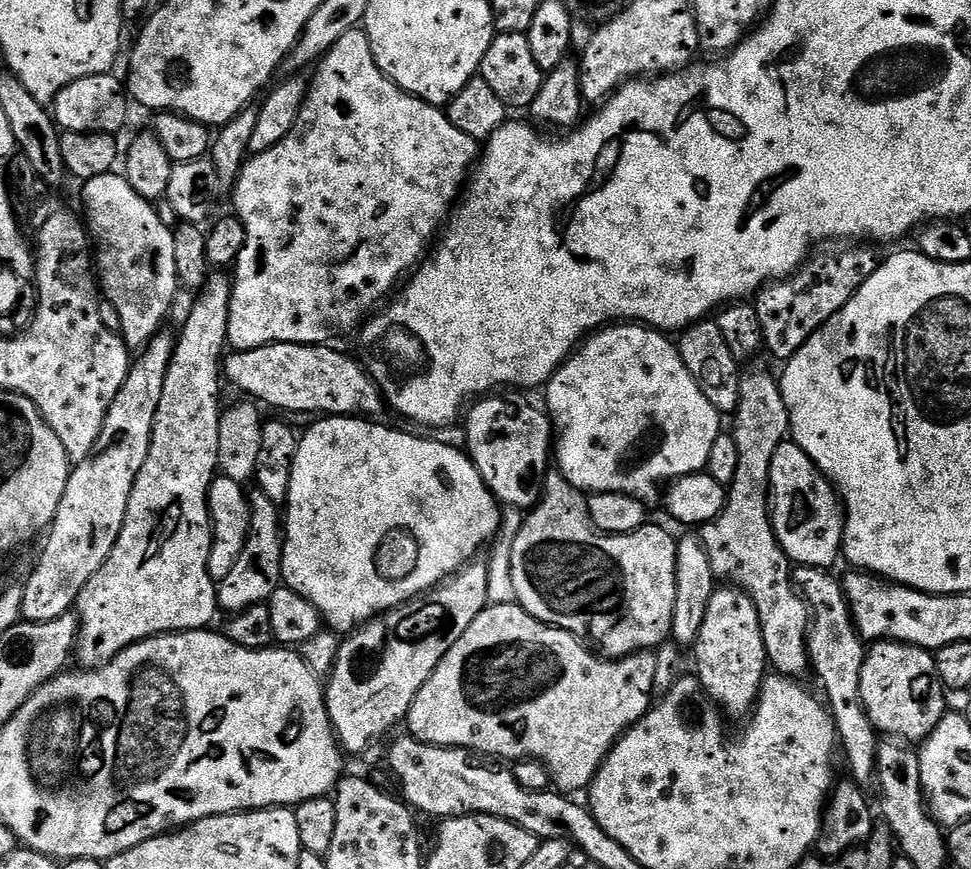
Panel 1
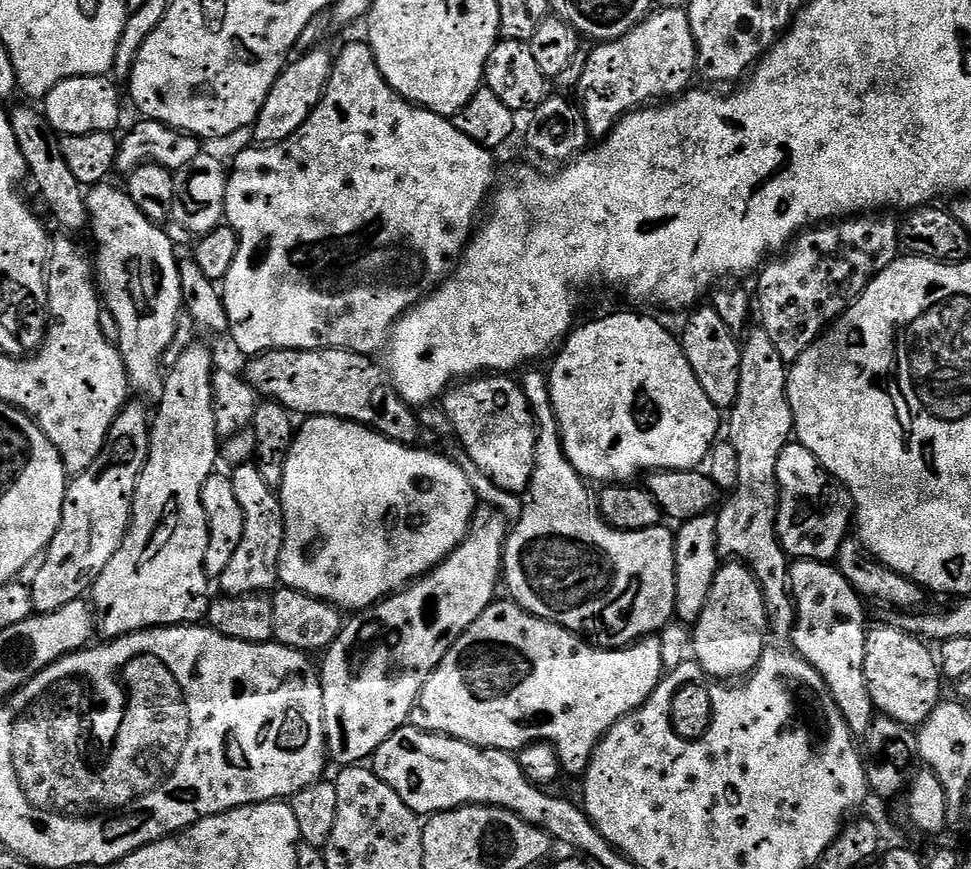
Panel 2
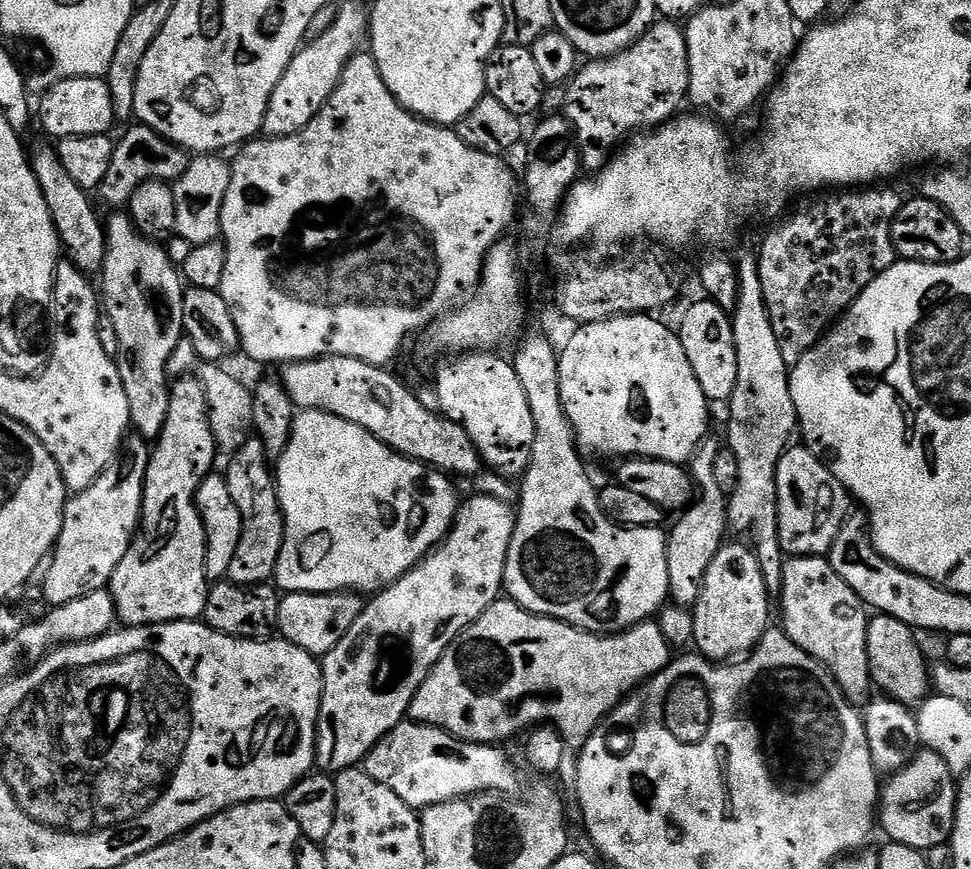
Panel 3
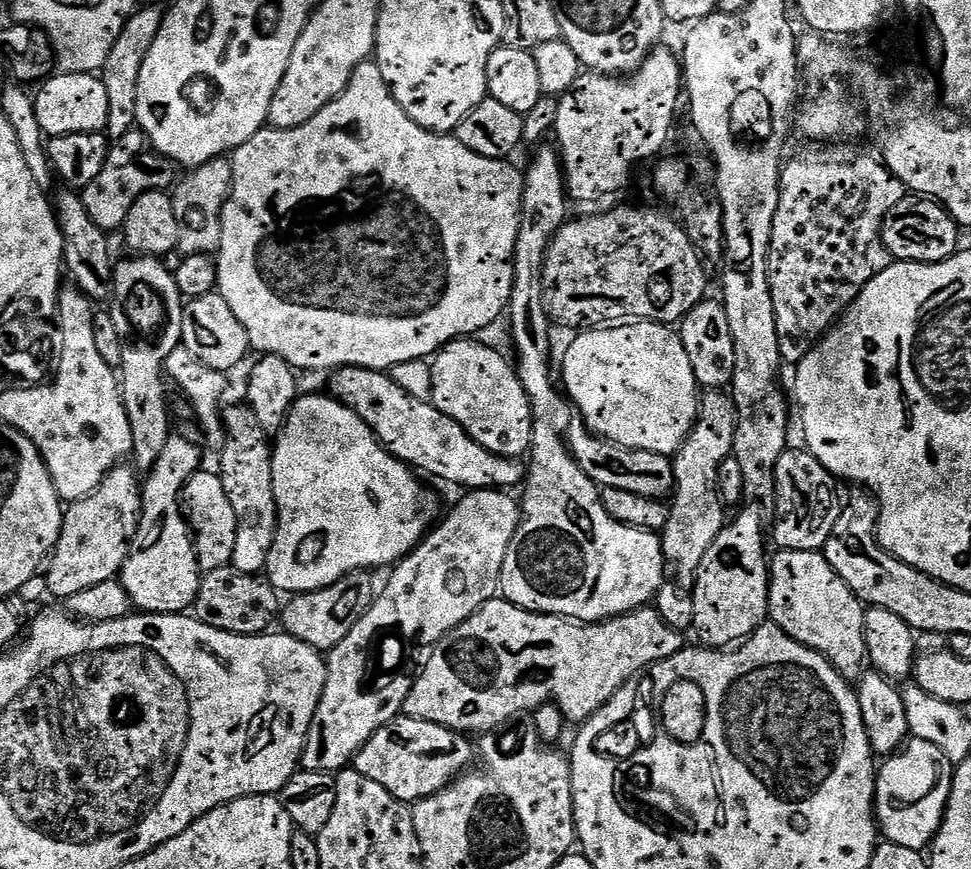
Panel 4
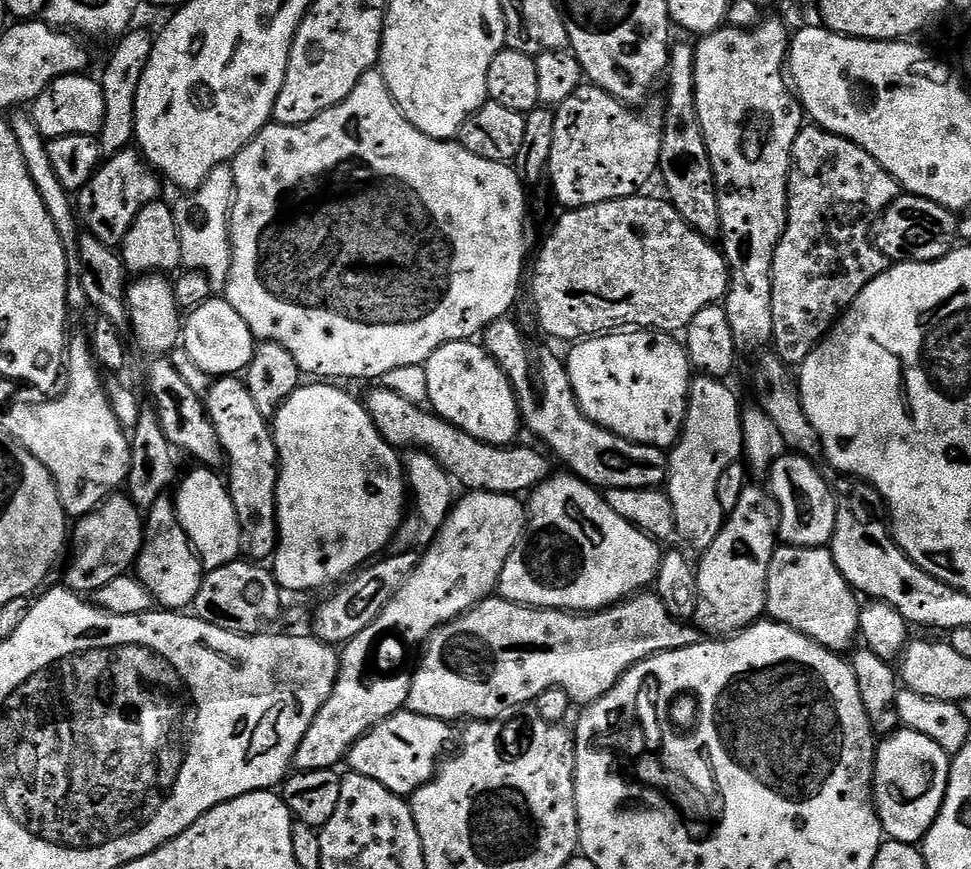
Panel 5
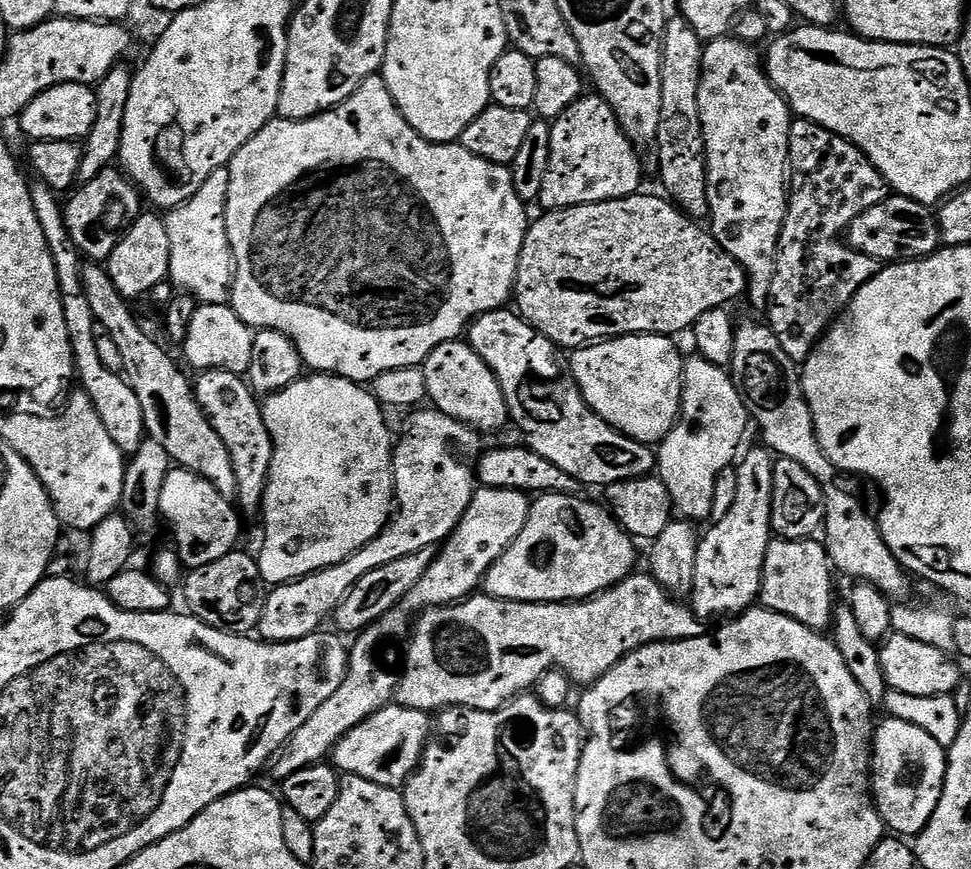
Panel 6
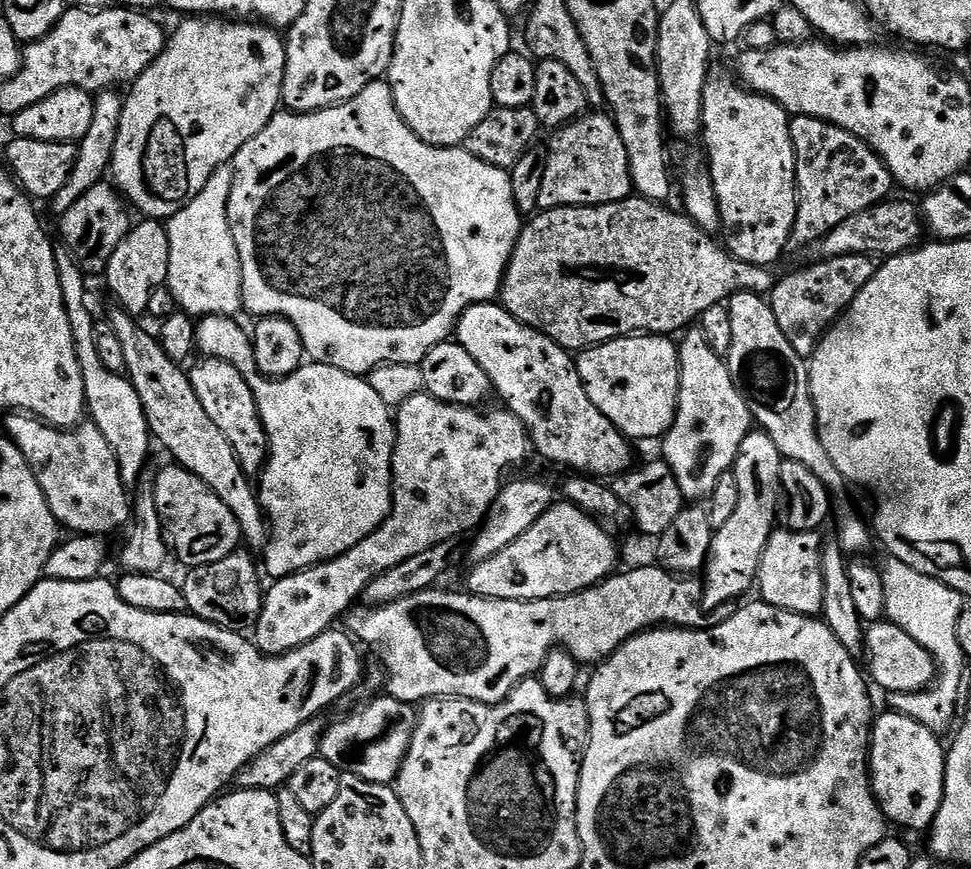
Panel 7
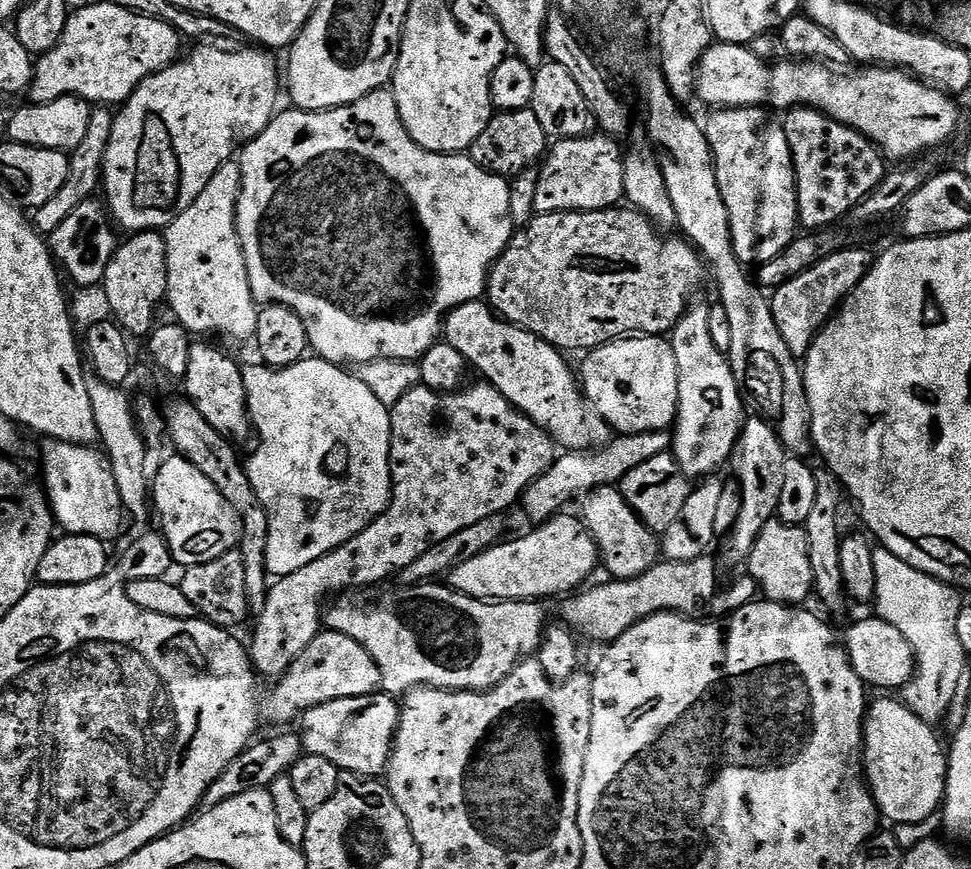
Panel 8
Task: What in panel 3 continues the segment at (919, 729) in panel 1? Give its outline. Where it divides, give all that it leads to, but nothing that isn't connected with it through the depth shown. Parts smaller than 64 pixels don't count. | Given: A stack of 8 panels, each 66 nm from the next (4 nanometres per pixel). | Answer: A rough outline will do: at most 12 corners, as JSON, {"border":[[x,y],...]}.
{"border":[[873,615],[866,650],[883,695],[919,706],[930,664],[917,633]]}

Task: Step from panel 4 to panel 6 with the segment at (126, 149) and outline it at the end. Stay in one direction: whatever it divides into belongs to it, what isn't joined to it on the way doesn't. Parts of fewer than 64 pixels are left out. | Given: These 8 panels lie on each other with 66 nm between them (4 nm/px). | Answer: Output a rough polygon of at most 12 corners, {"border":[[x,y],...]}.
{"border":[[116,166],[64,204],[81,257],[107,262],[142,215],[141,193]]}

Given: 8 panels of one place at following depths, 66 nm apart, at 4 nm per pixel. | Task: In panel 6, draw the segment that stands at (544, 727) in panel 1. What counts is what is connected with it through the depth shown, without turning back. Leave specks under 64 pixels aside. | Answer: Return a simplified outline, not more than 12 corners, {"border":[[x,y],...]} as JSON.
{"border":[[651,574],[419,613],[395,703],[493,712],[709,635]]}

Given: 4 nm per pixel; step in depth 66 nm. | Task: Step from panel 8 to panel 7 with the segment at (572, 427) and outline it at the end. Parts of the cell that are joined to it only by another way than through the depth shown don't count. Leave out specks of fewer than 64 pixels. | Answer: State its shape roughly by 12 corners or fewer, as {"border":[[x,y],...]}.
{"border":[[499,302],[454,329],[548,460],[633,467],[569,349]]}

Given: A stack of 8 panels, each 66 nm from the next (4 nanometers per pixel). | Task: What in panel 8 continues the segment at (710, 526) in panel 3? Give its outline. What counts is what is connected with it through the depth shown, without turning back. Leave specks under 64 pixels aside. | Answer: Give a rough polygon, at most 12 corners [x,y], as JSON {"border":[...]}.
{"border":[[707,303],[670,333],[670,451],[689,478],[731,461],[746,405]]}

